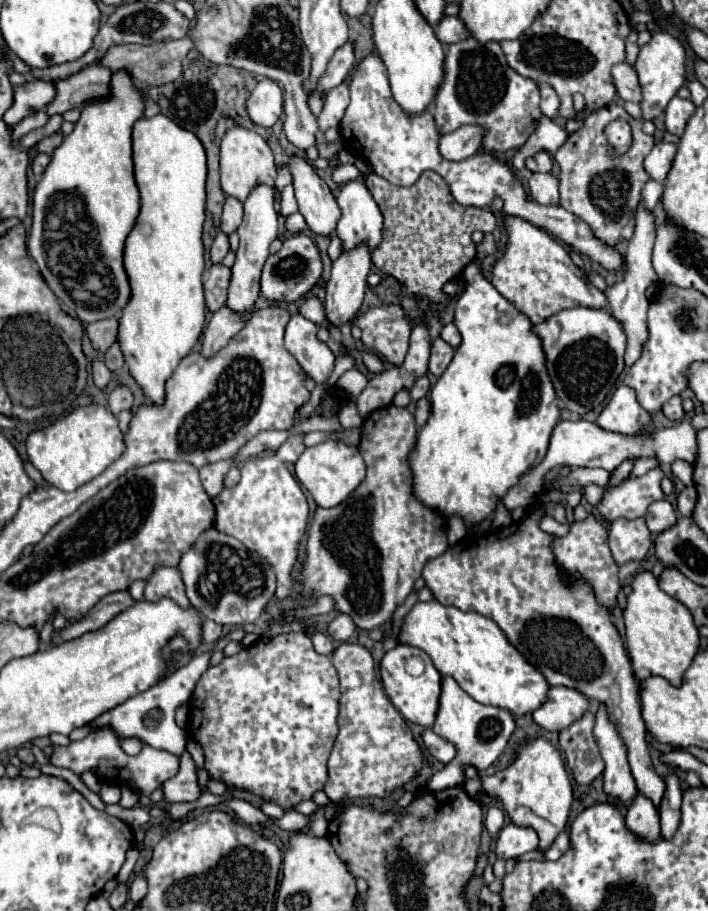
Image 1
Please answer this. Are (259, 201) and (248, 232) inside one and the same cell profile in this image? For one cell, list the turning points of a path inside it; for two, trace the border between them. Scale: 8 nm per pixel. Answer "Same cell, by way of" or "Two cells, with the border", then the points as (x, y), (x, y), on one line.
Same cell, by way of (253, 217)

